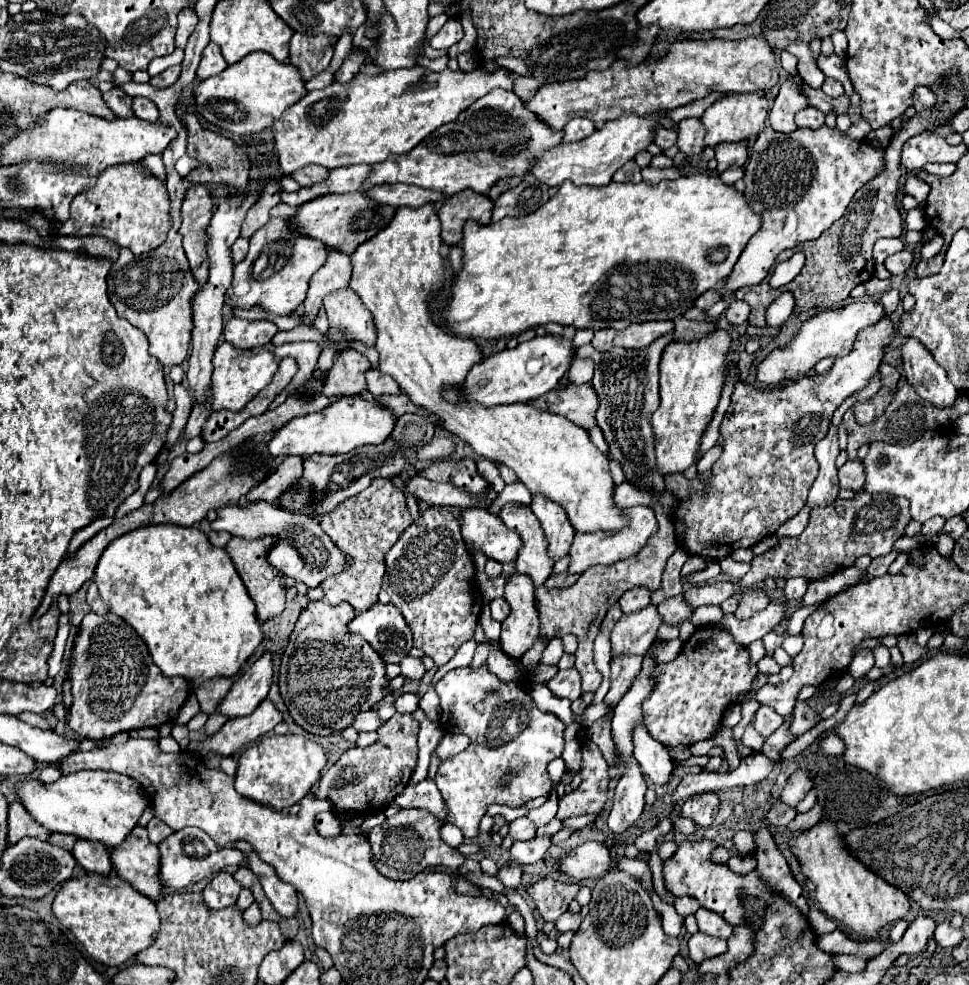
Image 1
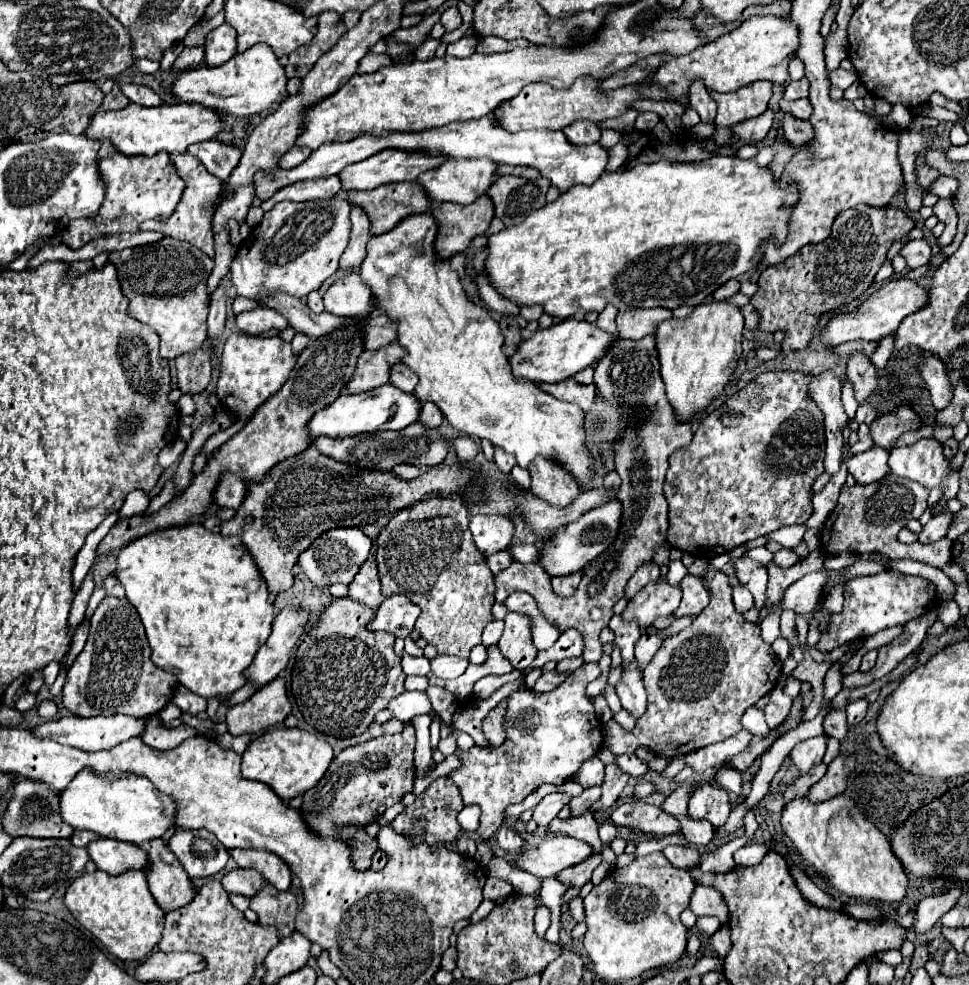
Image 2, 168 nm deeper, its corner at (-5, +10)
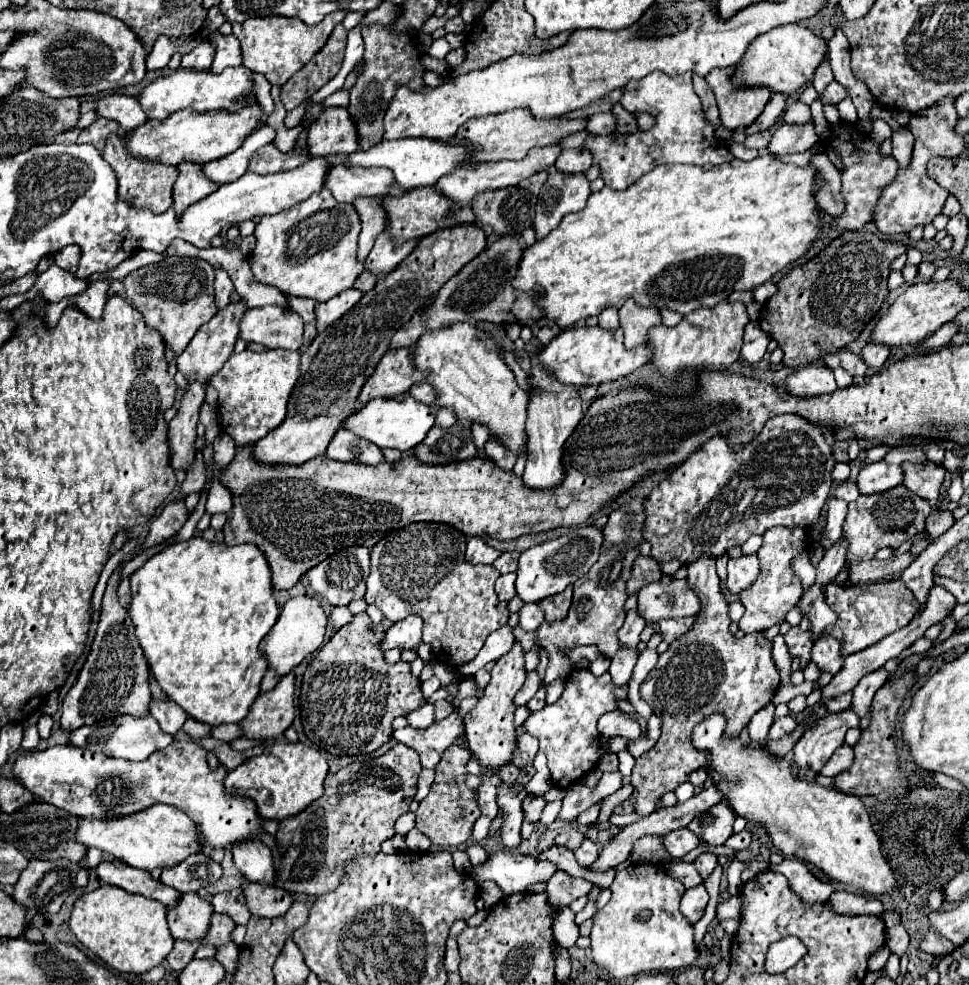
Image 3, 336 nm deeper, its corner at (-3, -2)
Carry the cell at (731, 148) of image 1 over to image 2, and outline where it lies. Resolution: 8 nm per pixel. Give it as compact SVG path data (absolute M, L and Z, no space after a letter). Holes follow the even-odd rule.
M768 108L764 114L752 120L738 122L736 126L732 126L732 130L734 130L734 136L744 144L756 144L768 134L768 130L772 128L772 122L774 122L774 110Z

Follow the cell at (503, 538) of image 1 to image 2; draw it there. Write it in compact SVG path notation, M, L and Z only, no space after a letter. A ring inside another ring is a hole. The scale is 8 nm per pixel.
M472 516L470 532L476 548L488 556L508 548L514 534L514 526L508 518L502 516Z

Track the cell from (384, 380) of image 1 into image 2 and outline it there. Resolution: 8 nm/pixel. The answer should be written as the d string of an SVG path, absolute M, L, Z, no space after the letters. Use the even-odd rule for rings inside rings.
M394 366L392 368L392 380L390 384L400 386L404 392L414 392L416 384L418 384L418 376L408 368L408 366Z

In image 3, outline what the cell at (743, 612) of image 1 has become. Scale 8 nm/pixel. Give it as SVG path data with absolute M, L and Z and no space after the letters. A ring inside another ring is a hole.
M756 554L752 556L740 556L738 560L728 562L728 578L726 586L732 594L740 594L746 590L746 586L752 586L754 580L758 578L760 568L758 568L758 558Z

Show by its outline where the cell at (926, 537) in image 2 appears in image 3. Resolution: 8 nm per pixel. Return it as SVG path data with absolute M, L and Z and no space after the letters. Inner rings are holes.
M906 552L900 556L892 556L888 560L868 560L868 562L856 562L850 566L846 584L858 584L858 582L870 582L870 580L884 580L890 578L914 562L916 556Z

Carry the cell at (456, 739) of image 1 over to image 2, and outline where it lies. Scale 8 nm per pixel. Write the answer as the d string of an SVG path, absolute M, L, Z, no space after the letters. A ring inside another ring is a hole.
M508 698L502 700L494 710L490 710L488 716L484 718L484 724L482 724L482 730L484 730L484 734L492 746L500 746L504 742L504 736L506 736L506 732L504 732L506 704L508 704Z

